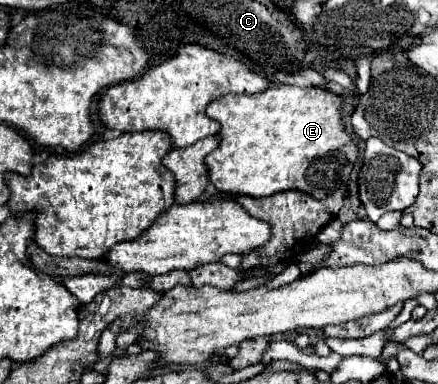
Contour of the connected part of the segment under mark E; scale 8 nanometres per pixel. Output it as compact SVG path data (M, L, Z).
M271 85L267 91L261 91L261 93L253 93L253 95L223 95L219 99L215 99L213 103L209 103L207 107L207 115L215 121L221 123L221 145L219 149L215 149L213 153L207 155L207 167L211 171L211 183L215 185L215 189L219 193L233 193L233 195L249 195L249 197L269 197L269 195L275 195L275 193L281 193L281 191L303 191L315 199L327 199L329 195L333 195L339 187L347 187L349 185L349 179L351 179L351 173L355 169L355 165L359 163L361 159L361 153L359 153L359 147L355 145L353 137L347 133L345 125L343 125L343 103L345 103L345 97L343 95L337 95L329 89L323 89L323 87L297 87L297 85Z

